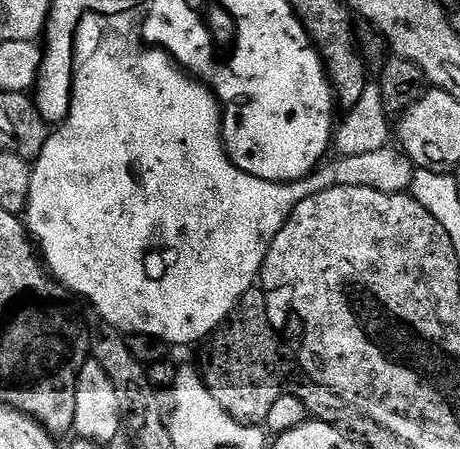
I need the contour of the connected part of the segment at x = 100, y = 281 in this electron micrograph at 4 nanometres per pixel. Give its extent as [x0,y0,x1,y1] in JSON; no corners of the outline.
[22,36,412,347]

